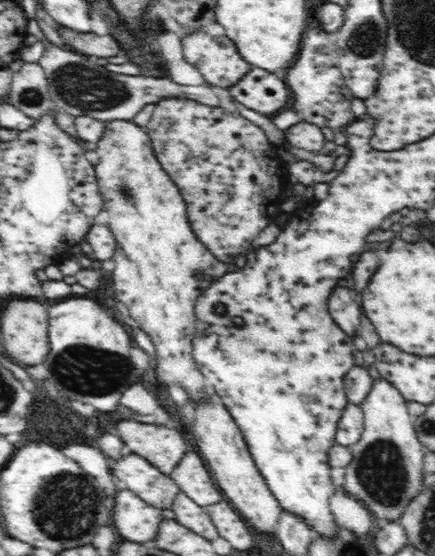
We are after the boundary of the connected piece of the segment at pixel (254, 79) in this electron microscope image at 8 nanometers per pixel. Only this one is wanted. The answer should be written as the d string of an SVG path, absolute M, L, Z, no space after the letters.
M253 67L239 83L227 88L232 98L261 114L276 114L289 100L283 77Z

